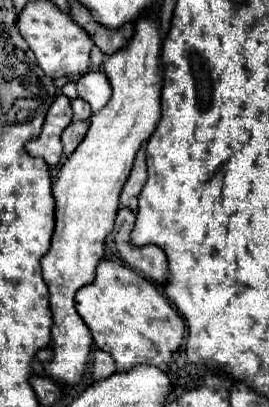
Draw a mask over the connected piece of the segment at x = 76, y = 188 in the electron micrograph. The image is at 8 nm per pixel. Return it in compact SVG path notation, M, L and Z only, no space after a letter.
M140 17L128 45L114 55L104 57L104 73L112 85L108 105L90 117L90 129L76 151L62 165L54 181L52 195L56 199L56 229L50 251L40 259L44 281L50 289L52 325L52 359L44 363L46 377L58 383L80 383L86 375L90 353L94 347L92 333L76 313L74 295L80 287L94 279L96 267L104 257L106 235L114 227L118 197L134 157L144 141L154 133L160 121L160 91L164 67L160 59L162 31L154 17Z

